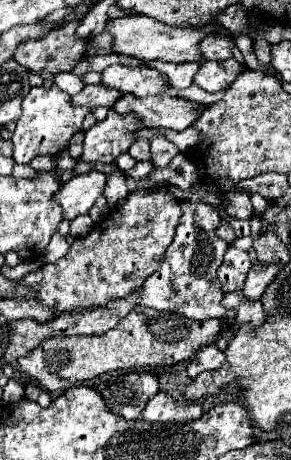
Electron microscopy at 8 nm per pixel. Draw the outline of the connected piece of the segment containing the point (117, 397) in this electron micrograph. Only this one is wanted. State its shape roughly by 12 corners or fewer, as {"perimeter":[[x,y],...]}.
{"perimeter":[[148,371],[112,377],[102,397],[124,417],[138,419],[160,391]]}

